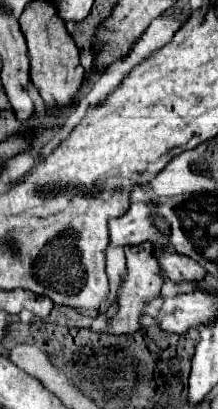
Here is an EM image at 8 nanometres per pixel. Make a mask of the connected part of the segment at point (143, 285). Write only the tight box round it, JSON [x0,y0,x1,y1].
[105,243,163,335]

